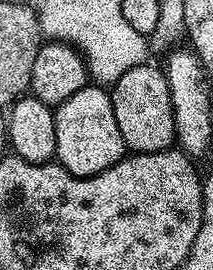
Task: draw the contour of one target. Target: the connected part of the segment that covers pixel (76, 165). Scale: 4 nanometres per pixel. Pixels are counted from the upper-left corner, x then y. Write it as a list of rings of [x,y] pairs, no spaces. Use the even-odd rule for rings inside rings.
[[[85,90],[70,94],[66,102],[55,105],[56,154],[55,159],[72,176],[93,176],[114,166],[126,155],[124,139],[118,130],[118,121],[112,117],[112,97],[107,91]]]

